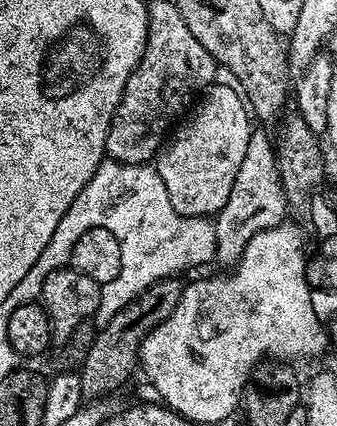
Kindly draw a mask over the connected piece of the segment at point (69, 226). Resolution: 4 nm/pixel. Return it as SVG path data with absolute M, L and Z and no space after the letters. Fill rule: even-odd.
M105 160L99 165L97 172L91 175L89 184L79 193L77 200L73 200L69 212L61 216L61 224L57 224L57 232L53 232L55 242L49 240L49 244L44 245L45 252L41 252L36 262L39 264L39 270L47 270L47 266L61 269L70 263L73 248L85 232L90 230L111 232L121 248L121 272L113 281L102 283L100 288L100 306L95 312L93 322L96 322L96 327L102 328L140 294L145 294L152 286L162 283L164 281L162 278L167 278L170 274L179 274L182 270L191 270L194 266L203 266L206 262L214 263L215 227L216 223L210 217L183 218L175 211L169 200L169 192L165 192L165 184L154 165L126 166Z

